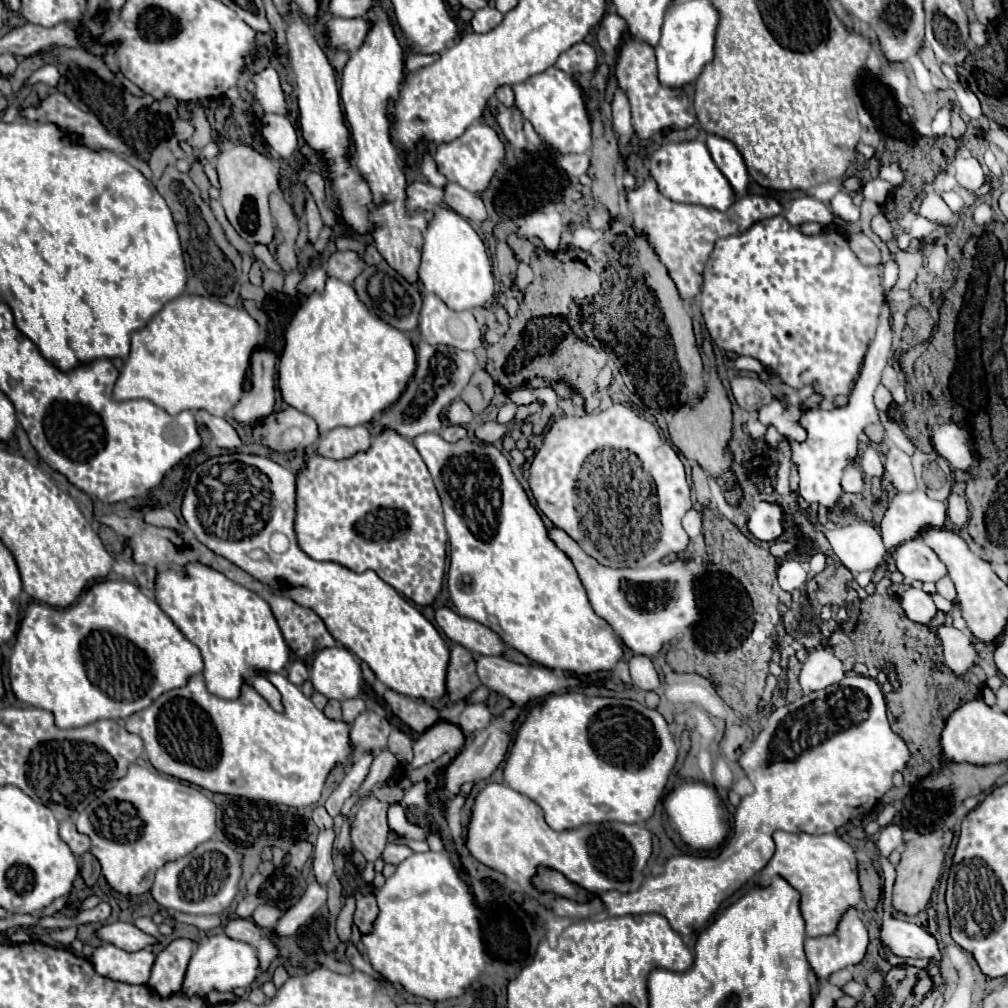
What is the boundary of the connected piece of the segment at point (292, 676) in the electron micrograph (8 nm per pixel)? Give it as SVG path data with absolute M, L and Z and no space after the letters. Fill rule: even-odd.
M295 660L289 664L289 680L295 684L295 686L301 686L307 678L309 678L309 672L307 672L307 666L301 662L301 660Z

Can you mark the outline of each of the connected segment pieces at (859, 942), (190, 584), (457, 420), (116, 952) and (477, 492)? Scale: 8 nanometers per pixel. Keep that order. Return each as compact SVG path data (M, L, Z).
M849 910L835 934L807 938L805 954L819 980L827 980L833 972L855 966L865 958L869 940L857 910Z
M187 564L179 570L161 570L155 580L155 596L163 612L175 622L175 626L183 632L183 636L193 642L203 656L205 662L205 684L211 694L235 700L241 696L243 684L253 686L269 704L273 710L283 712L283 702L279 690L269 682L269 674L281 672L285 664L289 662L289 646L281 634L281 628L271 612L269 602L265 602L257 592L247 590L231 580L227 580L221 572L211 570L203 564Z
M455 400L449 408L447 408L447 418L451 420L451 424L461 424L467 426L473 420L473 410L463 402L463 400Z
M101 944L89 960L99 976L127 984L147 984L155 958L151 950L125 952L113 944Z
M431 432L417 436L413 444L425 460L443 502L451 548L447 588L457 612L491 628L505 644L547 668L559 668L577 676L613 670L623 656L621 640L613 634L611 626L593 612L573 560L549 538L543 516L531 504L501 450L493 444L469 438L445 442L439 434Z

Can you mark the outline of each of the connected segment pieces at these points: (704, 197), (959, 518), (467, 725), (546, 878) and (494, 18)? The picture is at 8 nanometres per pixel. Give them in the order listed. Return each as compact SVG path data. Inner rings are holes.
M685 140L685 142L669 142L663 144L649 156L649 170L653 180L657 182L663 196L675 202L701 204L707 208L715 208L725 212L735 202L735 192L723 172L715 166L705 142L701 140Z
M951 494L949 496L949 506L947 506L947 518L951 524L963 528L969 522L969 508L967 508L967 500L959 494Z
M477 702L477 704L469 704L459 718L459 726L463 732L477 732L483 730L489 722L491 722L493 714L489 710L489 706L485 702Z
M539 868L537 876L533 878L533 884L539 890L553 890L555 894L567 896L567 898L573 898L573 900L583 900L585 898L585 894L575 884L565 880L563 874L559 874L555 870L549 870L549 868Z
M487 6L487 8L481 8L481 10L475 12L475 16L471 20L471 26L473 26L475 32L489 32L495 26L499 26L501 20L503 20L503 14L497 12L495 8Z

